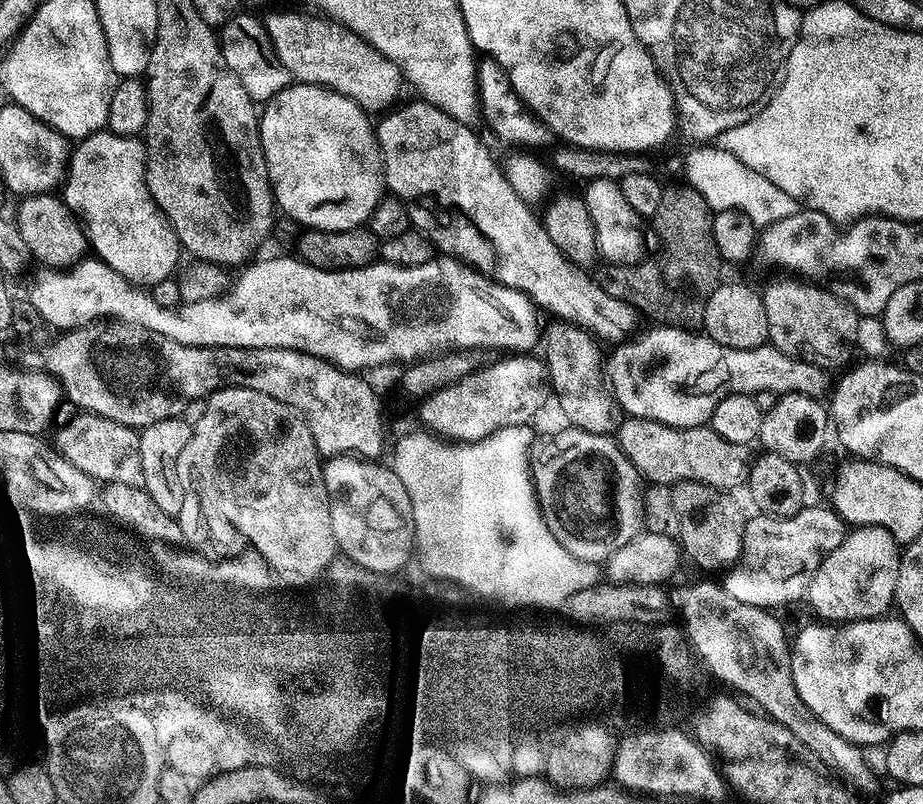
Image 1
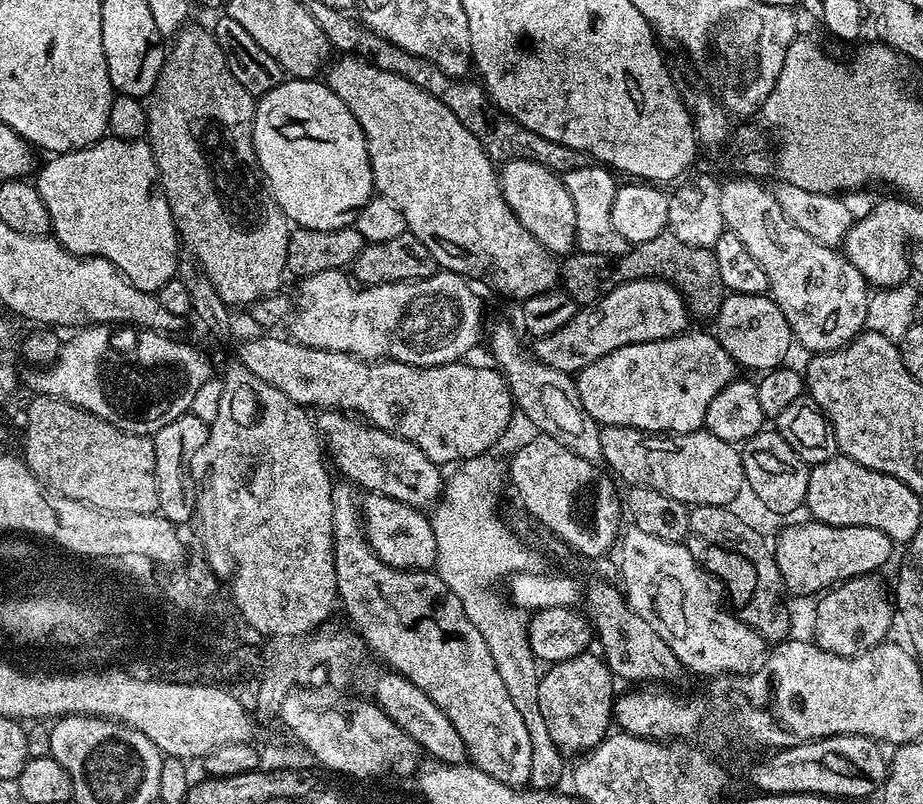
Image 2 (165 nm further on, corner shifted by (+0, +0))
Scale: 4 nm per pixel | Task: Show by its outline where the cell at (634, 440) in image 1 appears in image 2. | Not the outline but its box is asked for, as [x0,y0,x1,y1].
[600,424,745,506]

